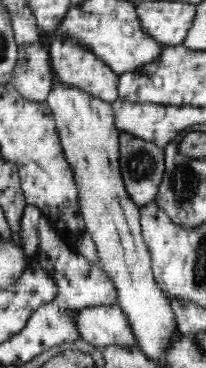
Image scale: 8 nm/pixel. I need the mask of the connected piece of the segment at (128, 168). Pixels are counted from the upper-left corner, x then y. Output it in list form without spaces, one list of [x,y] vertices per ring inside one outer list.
[[[119,132],[120,172],[127,193],[139,207],[154,202],[165,171],[164,148]]]

